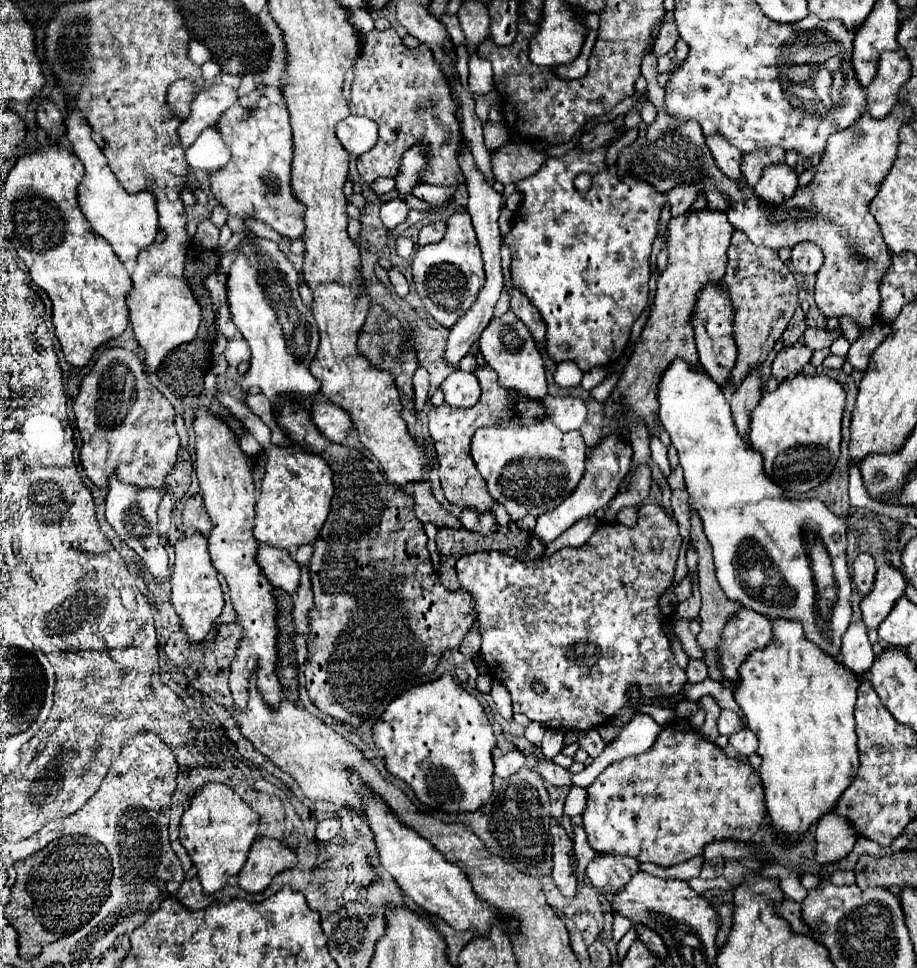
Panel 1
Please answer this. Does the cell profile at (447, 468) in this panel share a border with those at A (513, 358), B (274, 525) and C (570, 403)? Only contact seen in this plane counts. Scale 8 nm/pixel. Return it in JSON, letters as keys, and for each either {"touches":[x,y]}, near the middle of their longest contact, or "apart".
{"A":{"touches":[508,389]},"B":"apart","C":{"touches":[545,408]}}

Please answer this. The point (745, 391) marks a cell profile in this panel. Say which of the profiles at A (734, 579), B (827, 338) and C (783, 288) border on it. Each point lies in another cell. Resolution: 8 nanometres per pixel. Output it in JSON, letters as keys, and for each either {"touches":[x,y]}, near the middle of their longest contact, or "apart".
{"A":{"touches":[735,425]},"B":"apart","C":{"touches":[746,378]}}

